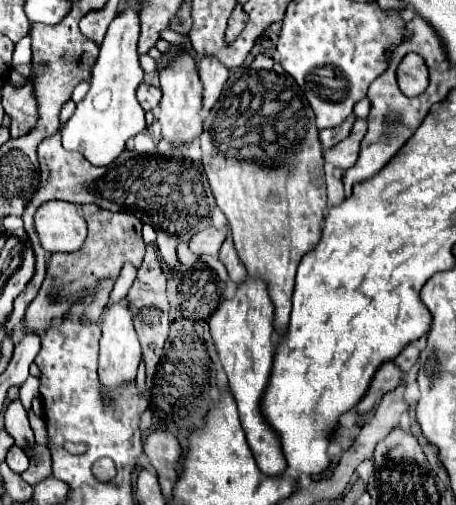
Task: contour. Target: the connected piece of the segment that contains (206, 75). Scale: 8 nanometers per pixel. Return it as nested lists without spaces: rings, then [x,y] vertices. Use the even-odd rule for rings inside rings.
[[[203,57],[199,61],[199,79],[203,83],[203,109],[211,111],[217,103],[223,85],[229,77],[229,69],[221,65],[215,57]]]

